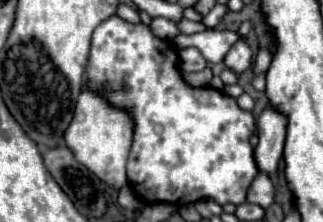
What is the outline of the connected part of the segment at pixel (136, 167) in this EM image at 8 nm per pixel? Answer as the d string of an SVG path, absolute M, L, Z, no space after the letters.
M118 16L102 22L92 36L90 64L86 68L86 86L102 92L114 106L132 114L136 124L134 144L128 156L128 182L142 202L168 202L174 206L194 204L198 200L214 200L218 204L242 204L246 192L258 174L254 148L248 138L256 130L252 112L242 110L232 96L210 86L192 88L178 72L176 48L156 38L148 26L130 24Z

